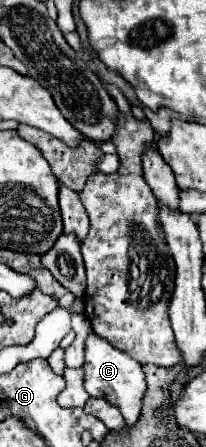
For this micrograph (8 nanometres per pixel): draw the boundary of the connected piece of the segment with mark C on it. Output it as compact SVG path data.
M90 329L88 339L86 339L86 347L84 347L82 371L84 371L84 387L86 387L88 395L108 399L112 405L122 409L122 415L128 425L136 423L136 417L140 415L140 401L146 393L146 381L144 381L144 373L142 373L140 363L136 363L128 355L120 353L116 347L112 347L106 339L102 339L100 335L96 335Z

